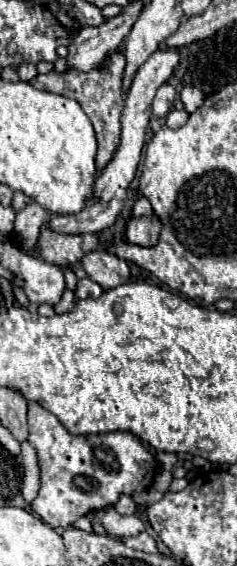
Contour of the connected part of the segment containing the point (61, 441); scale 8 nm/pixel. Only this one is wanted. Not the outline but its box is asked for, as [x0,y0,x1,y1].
[27,402,157,528]

